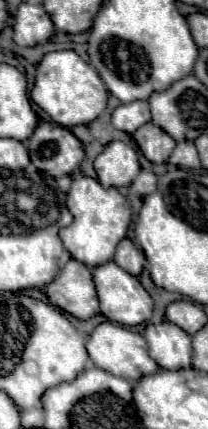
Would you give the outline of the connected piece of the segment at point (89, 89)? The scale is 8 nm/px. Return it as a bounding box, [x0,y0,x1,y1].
[31,51,107,127]

